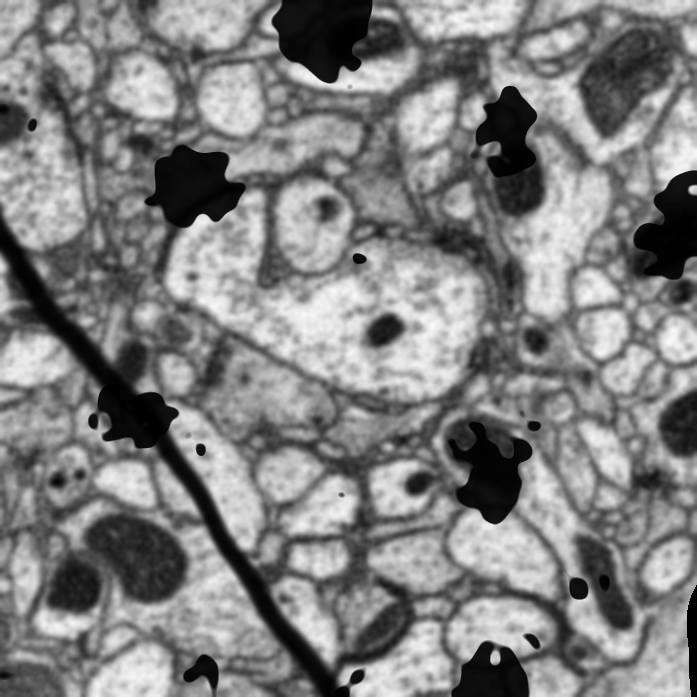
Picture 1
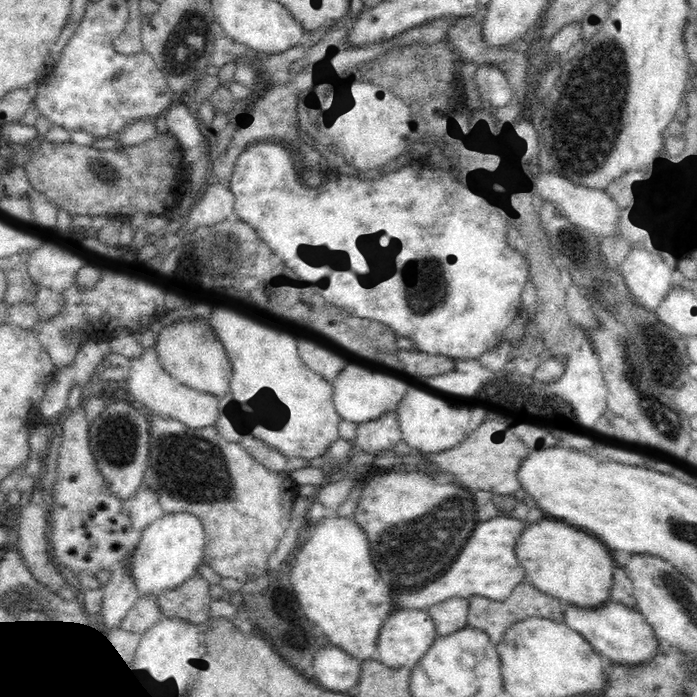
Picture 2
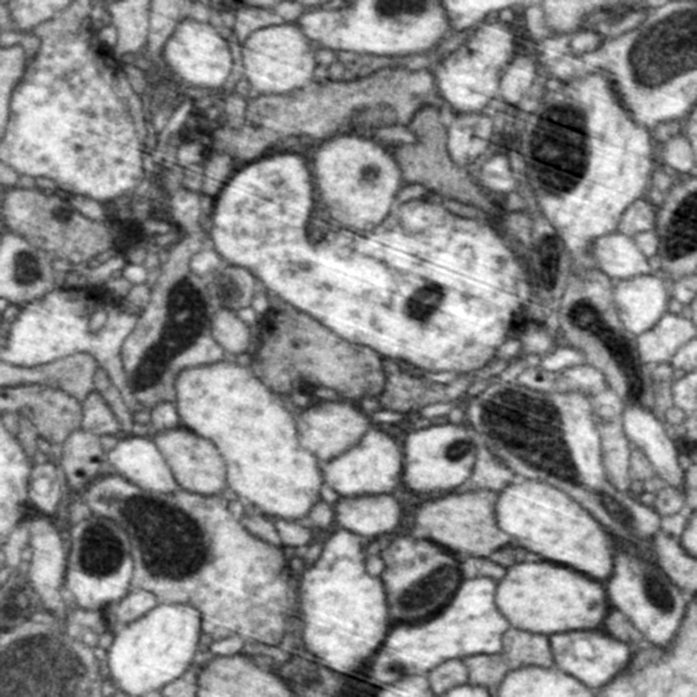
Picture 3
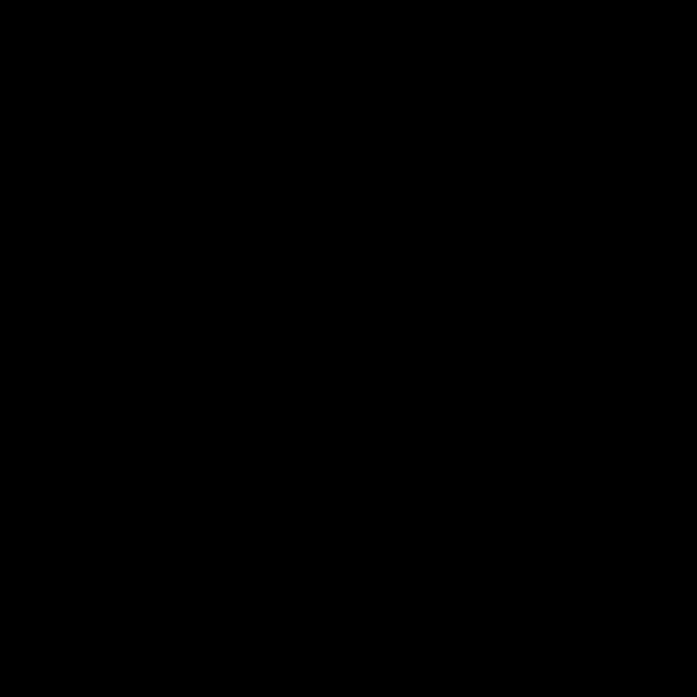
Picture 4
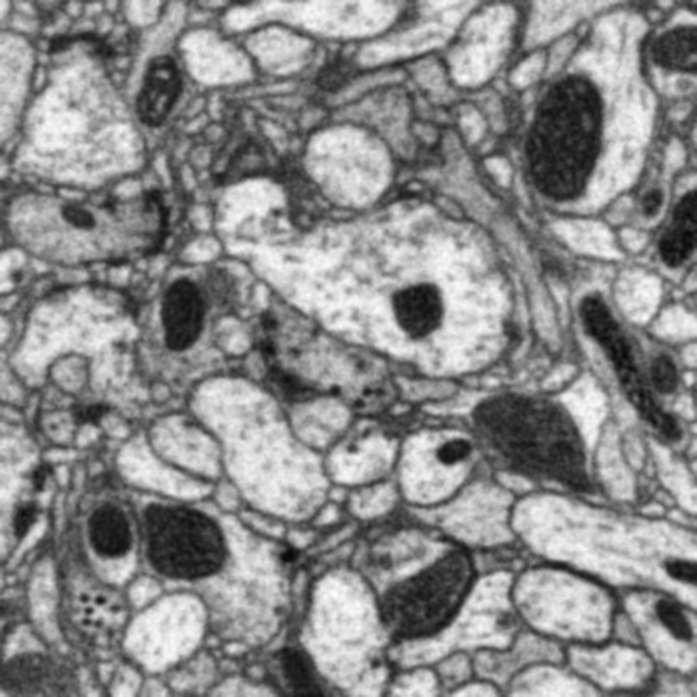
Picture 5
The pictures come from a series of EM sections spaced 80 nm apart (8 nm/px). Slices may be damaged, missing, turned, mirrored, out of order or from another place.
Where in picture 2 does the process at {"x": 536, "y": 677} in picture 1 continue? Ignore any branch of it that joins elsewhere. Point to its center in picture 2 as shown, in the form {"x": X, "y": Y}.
{"x": 618, "y": 632}

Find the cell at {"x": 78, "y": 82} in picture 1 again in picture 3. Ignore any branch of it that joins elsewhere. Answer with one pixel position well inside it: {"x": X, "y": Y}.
{"x": 130, "y": 15}

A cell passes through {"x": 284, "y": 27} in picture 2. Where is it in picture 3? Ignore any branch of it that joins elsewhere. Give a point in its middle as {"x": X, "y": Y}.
{"x": 196, "y": 54}

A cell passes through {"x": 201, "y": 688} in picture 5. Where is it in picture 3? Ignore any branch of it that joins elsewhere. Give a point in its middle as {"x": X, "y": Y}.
{"x": 181, "y": 695}

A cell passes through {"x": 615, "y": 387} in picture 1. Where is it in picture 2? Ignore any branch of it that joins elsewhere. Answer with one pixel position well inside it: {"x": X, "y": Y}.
{"x": 682, "y": 312}

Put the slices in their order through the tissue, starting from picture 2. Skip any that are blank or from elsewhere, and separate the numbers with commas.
2, 5, 3, 1

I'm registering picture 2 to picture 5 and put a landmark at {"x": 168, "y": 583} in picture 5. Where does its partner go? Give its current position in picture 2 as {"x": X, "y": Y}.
{"x": 165, "y": 510}

